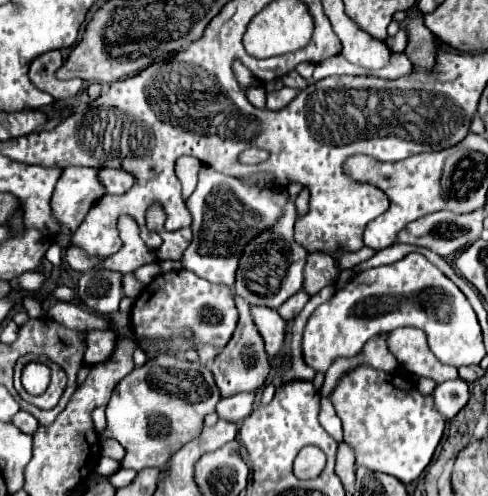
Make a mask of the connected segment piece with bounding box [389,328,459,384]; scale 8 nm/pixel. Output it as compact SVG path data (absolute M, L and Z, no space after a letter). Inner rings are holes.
M397 328L389 334L389 350L413 374L435 380L437 384L459 377L457 368L447 368L431 354L423 330Z

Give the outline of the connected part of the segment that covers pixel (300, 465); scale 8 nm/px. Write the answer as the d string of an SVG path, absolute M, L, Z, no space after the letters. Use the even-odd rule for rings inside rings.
M305 446L293 462L293 473L301 480L315 478L325 466L325 454L317 446Z

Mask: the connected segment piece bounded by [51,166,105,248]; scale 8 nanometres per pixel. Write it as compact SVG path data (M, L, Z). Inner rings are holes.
M65 168L51 196L51 212L59 218L59 226L63 226L63 242L61 248L71 244L73 232L79 228L81 220L89 212L91 204L95 204L105 190L97 180L95 168Z

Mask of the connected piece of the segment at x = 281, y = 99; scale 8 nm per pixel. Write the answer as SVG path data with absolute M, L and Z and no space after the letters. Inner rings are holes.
M281 88L281 90L267 92L267 108L269 108L269 110L281 110L281 108L285 108L295 96L297 96L297 90L293 90L293 88Z

